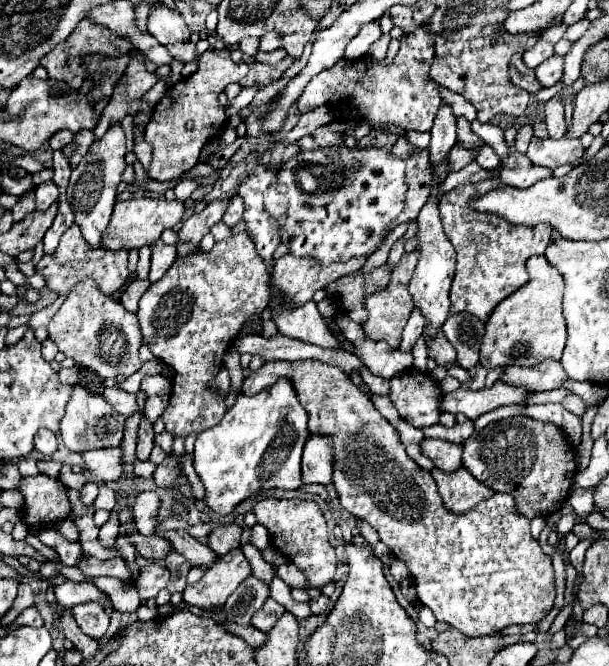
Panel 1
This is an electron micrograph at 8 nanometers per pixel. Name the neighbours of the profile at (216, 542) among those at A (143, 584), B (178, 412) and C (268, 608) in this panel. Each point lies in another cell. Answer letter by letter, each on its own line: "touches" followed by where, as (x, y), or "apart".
A: apart
B: apart
C: apart

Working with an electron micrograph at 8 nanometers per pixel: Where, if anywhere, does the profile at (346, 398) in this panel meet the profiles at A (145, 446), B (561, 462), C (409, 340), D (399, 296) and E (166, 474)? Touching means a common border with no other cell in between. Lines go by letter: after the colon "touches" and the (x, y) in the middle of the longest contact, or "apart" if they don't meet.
A: apart
B: touches (514, 503)
C: apart
D: apart
E: apart

